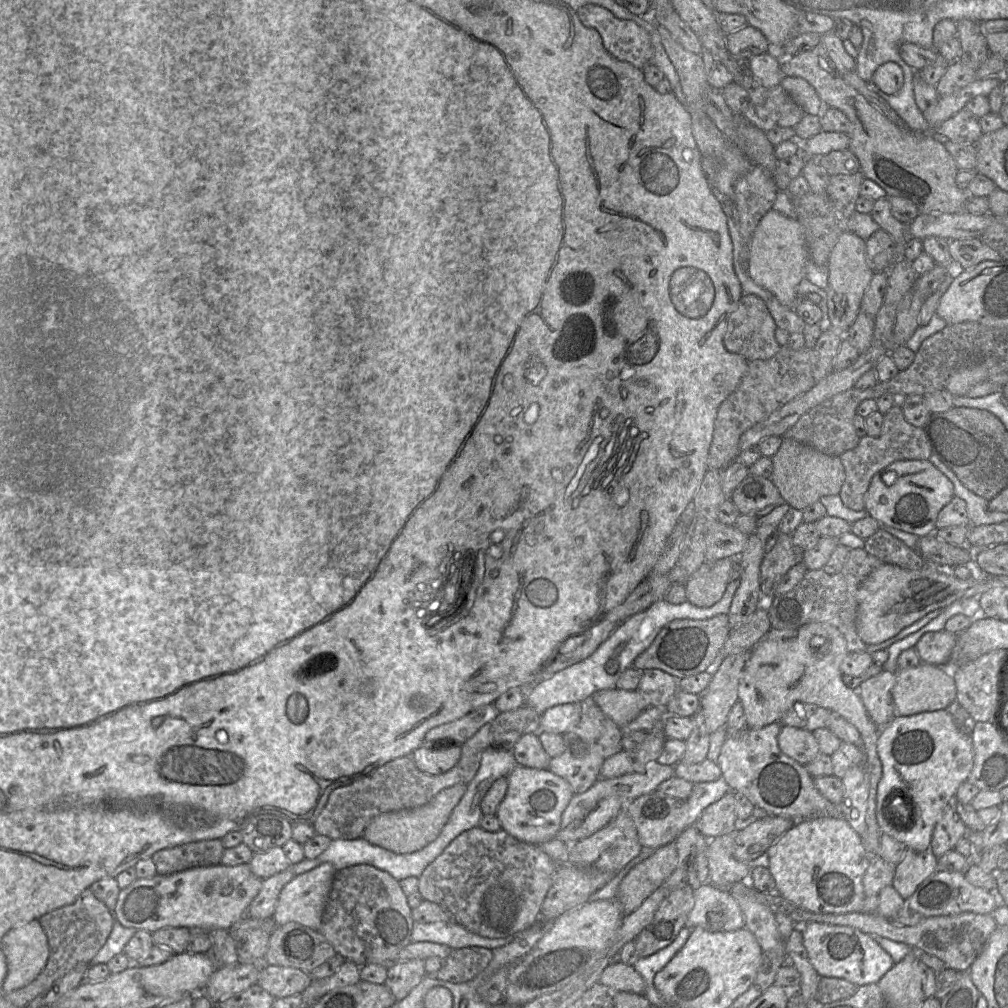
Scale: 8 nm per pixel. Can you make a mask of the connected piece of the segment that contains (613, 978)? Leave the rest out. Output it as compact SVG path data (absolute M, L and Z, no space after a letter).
M616 961L602 973L599 983L618 991L645 995L646 985L643 977L633 966Z

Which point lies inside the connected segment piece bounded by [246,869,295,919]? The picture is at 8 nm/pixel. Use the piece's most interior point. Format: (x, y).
(263, 906)

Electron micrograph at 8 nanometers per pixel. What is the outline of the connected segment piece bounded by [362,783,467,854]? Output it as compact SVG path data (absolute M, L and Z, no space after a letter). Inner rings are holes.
M458 783L441 790L427 804L374 817L363 832L362 838L369 843L398 854L416 852L433 842L441 833L453 809L467 790L467 784Z

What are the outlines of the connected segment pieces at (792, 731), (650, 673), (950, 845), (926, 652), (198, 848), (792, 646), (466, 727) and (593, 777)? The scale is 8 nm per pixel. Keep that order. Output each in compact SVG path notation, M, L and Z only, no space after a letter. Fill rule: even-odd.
M783 725L778 735L778 745L784 754L802 765L806 765L820 753L812 731L789 725Z
M659 669L643 670L638 690L649 696L650 706L665 708L679 690L677 677Z
M951 803L934 828L930 850L940 859L955 849L957 842L967 833L967 827L958 816L955 803Z
M945 630L929 632L916 644L915 648L922 663L945 666L956 644L957 635Z
M221 839L190 842L153 854L158 875L169 875L196 867L220 864L225 848Z
M812 622L796 629L771 629L754 646L751 656L746 662L738 686L738 701L743 706L746 727L748 728L760 728L773 722L781 721L785 713L795 703L810 703L828 708L833 713L844 717L857 728L861 735L863 762L867 765L870 780L868 809L865 817L865 823L868 829L865 848L871 856L878 849L879 839L882 834L876 817L877 787L882 777L882 764L878 757L876 747L878 728L869 717L858 691L846 686L842 680L843 674L840 670L840 665L848 654L847 643L842 633L836 627L825 622Z
M494 703L481 706L457 720L432 728L425 735L425 743L432 745L435 740L447 743L447 737L463 744L483 725L495 719L499 713Z
M591 697L579 704L581 716L578 724L562 734L564 750L560 755L552 757L547 767L554 774L564 778L574 794L585 792L599 779L604 761L623 750L621 739L624 734L623 729L607 717Z

